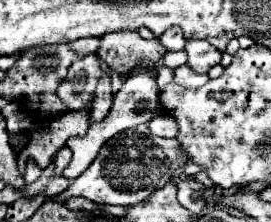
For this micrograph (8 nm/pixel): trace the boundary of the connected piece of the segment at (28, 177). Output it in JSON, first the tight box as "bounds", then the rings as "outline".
{"bounds":[24,158,42,185],"outline":[[[28,158],[27,167],[24,173],[24,180],[26,185],[29,185],[40,177],[42,169],[40,169],[32,158]]]}

